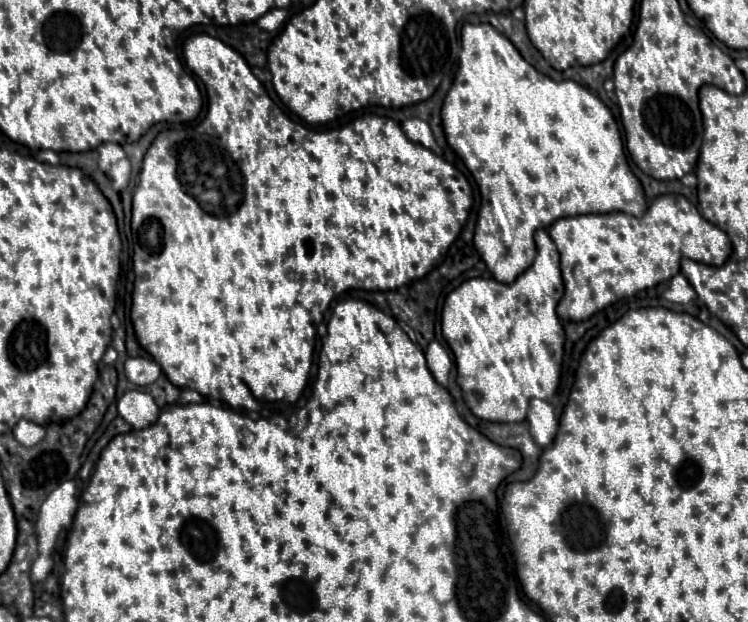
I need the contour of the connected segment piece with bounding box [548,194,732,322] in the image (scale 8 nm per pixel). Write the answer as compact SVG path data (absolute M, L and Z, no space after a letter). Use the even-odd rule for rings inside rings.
M680 194L654 198L640 218L624 212L560 218L550 224L548 234L560 252L564 280L564 296L556 314L566 322L586 320L620 298L670 280L680 272L684 258L722 266L732 252L726 232L702 218L696 206Z

